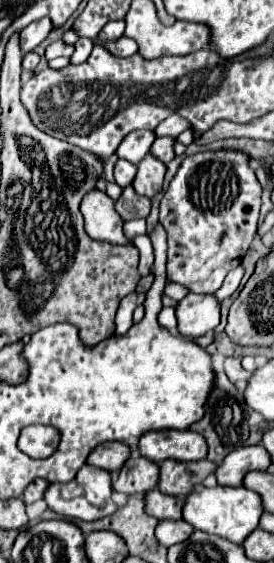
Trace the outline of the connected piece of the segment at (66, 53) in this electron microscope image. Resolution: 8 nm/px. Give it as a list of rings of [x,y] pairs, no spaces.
[[[59,39],[59,41],[51,43],[49,55],[51,55],[51,59],[55,59],[55,57],[71,57],[73,55],[73,45],[67,45],[65,41]]]

